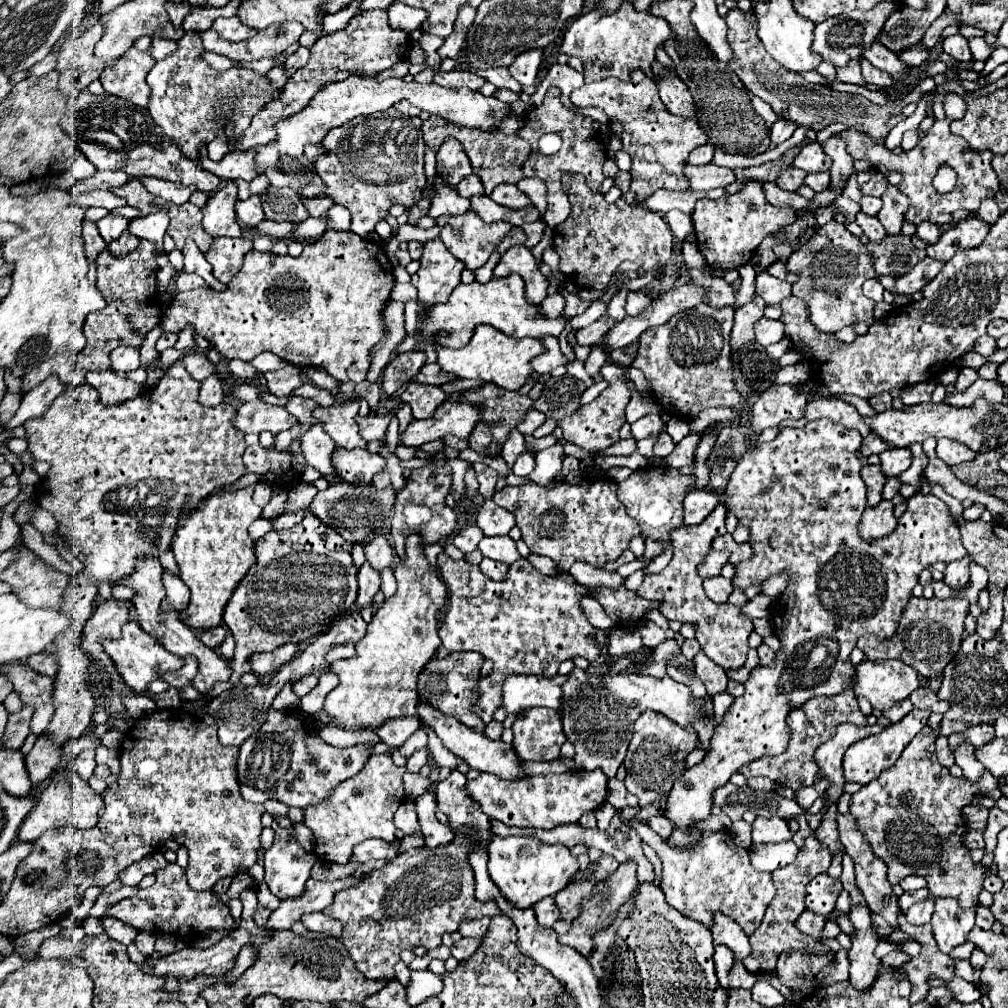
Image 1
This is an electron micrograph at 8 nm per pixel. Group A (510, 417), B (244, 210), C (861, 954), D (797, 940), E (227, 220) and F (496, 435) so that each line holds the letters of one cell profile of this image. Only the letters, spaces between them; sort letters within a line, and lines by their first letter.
A F
B
C
D
E

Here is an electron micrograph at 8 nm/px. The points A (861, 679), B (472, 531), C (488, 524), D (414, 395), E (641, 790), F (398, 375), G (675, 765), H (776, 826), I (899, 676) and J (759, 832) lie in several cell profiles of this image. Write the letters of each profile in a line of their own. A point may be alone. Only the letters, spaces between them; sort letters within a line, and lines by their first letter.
A I
B
C
D
E G
F
H J

